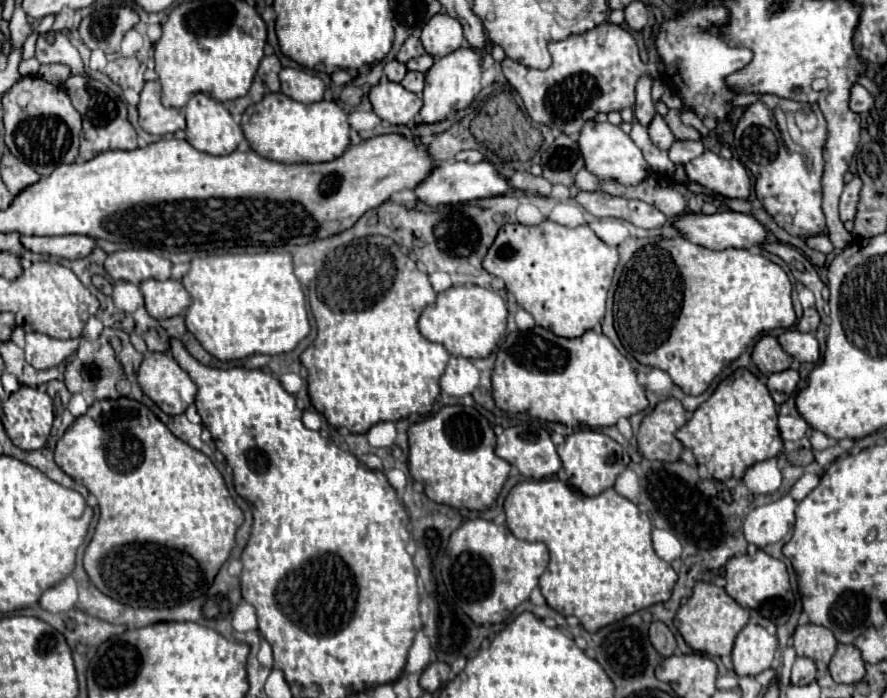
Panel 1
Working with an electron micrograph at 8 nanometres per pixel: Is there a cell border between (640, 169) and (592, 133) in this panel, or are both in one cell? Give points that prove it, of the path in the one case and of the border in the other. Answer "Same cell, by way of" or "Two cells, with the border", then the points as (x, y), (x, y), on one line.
Same cell, by way of (638, 169)

